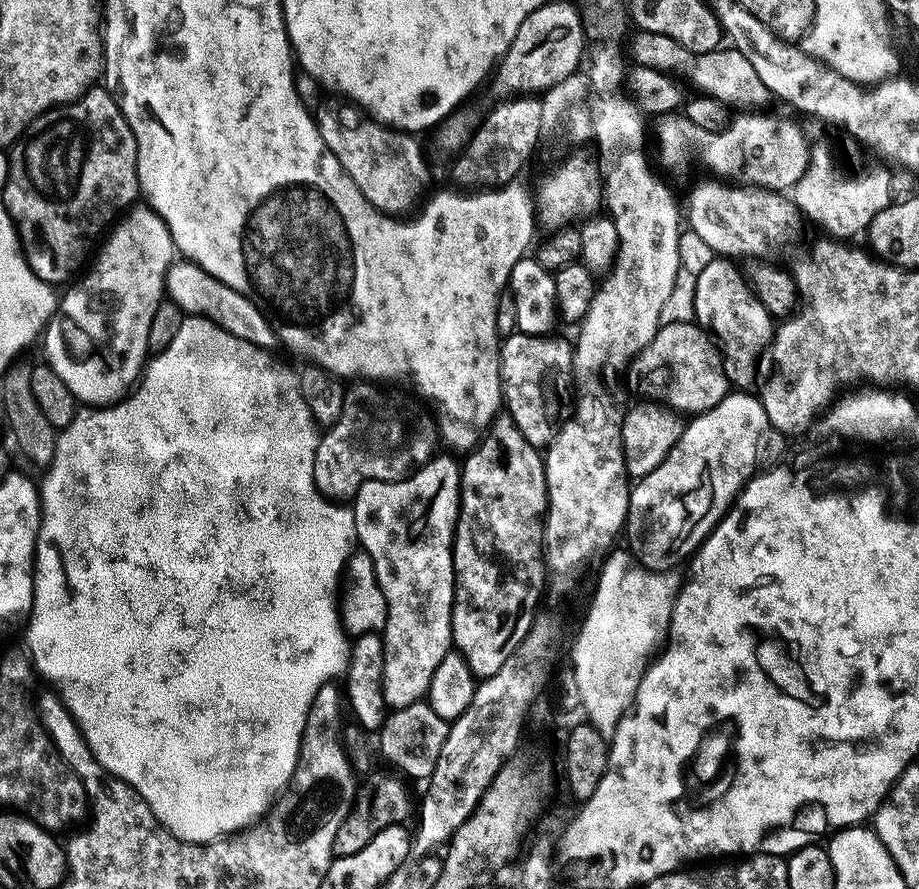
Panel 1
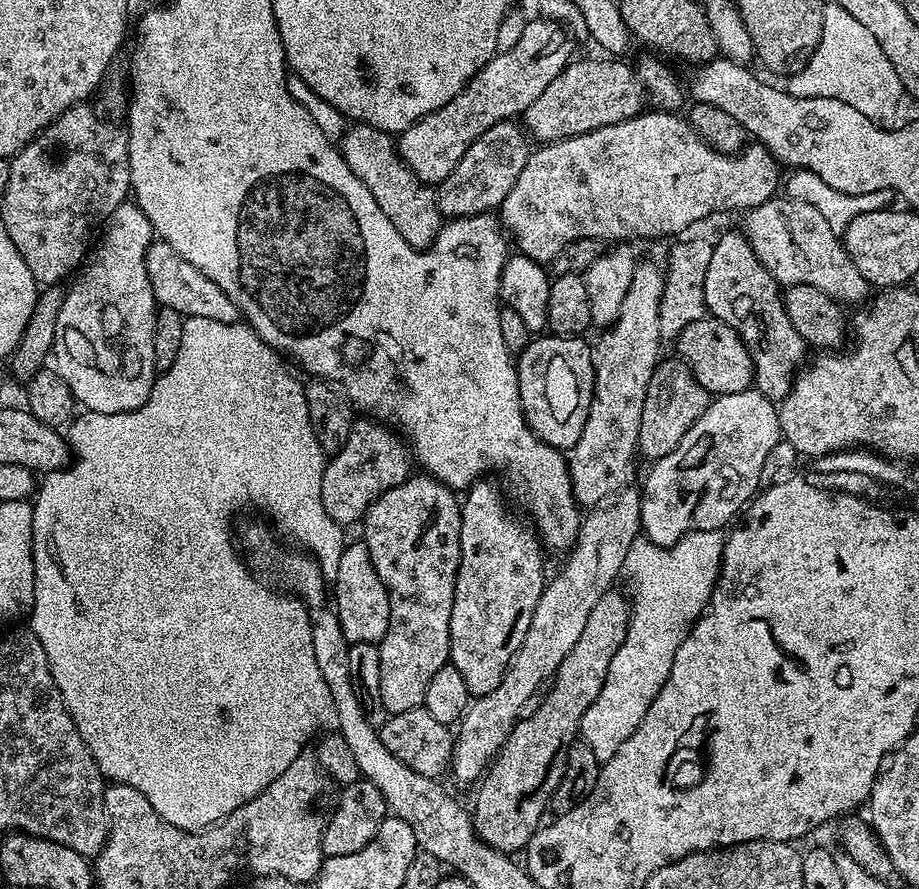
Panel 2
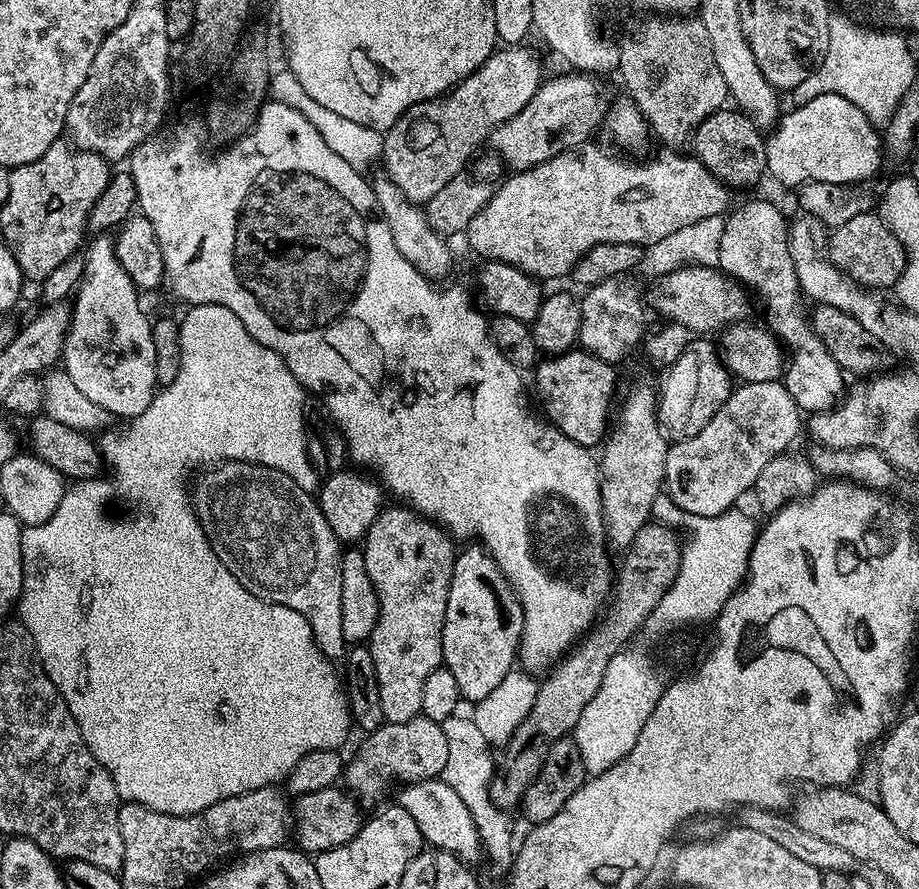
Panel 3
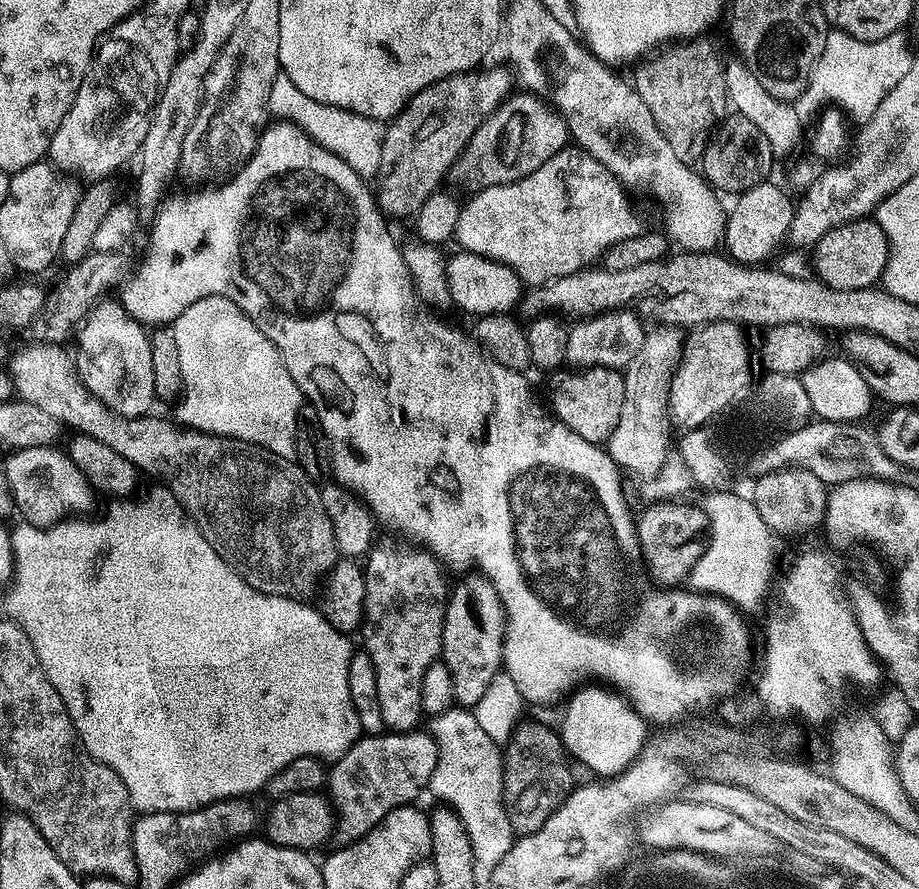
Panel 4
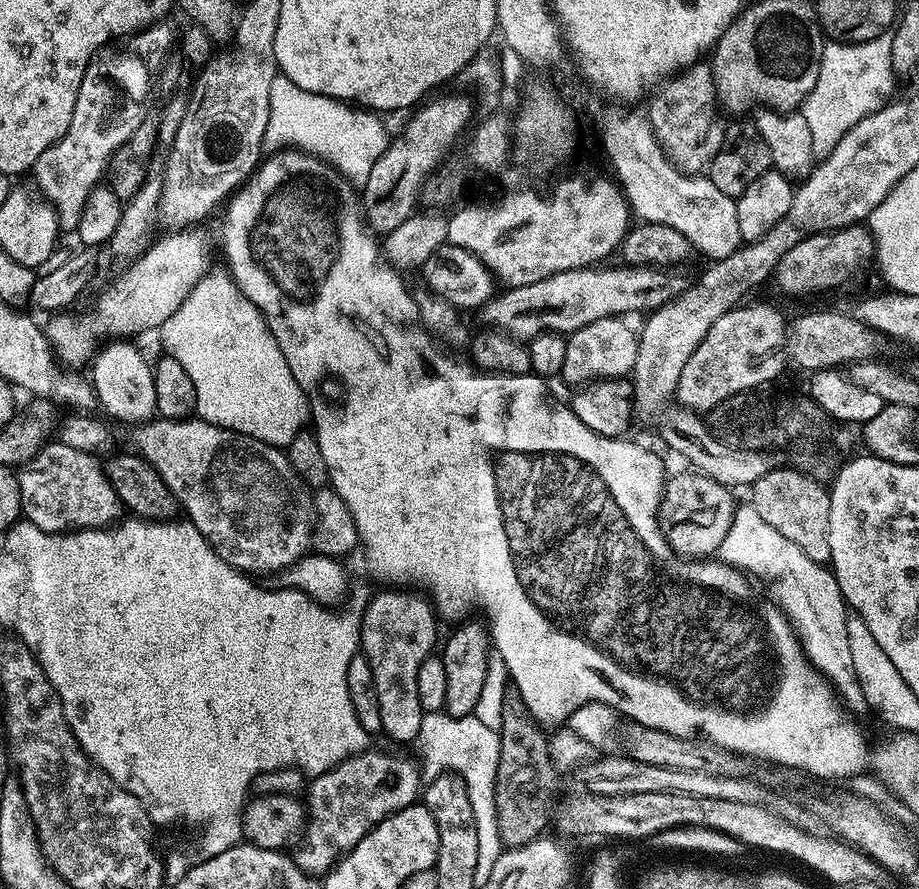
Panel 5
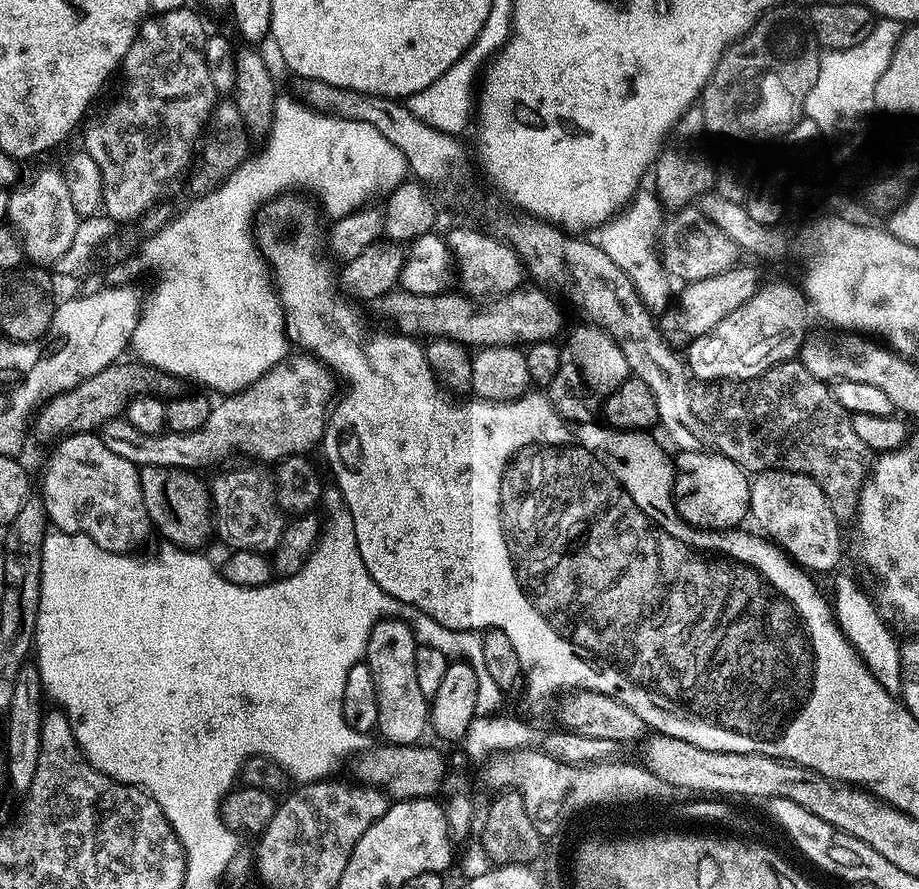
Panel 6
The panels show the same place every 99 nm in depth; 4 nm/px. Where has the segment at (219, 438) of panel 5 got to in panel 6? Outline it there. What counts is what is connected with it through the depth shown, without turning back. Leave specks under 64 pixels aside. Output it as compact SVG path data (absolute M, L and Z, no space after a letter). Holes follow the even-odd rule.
M248 462L245 468L220 472L210 482L211 523L214 536L225 544L225 549L238 552L275 553L284 537L286 516L276 496L276 481L267 467Z

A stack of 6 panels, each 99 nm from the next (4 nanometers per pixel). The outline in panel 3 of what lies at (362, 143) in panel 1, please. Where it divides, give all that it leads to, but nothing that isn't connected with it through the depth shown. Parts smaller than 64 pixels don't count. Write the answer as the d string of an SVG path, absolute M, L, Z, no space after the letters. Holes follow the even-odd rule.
M386 174L379 175L371 177L372 192L376 196L379 215L390 230L390 238L394 238L394 246L398 246L398 254L402 254L402 258L406 258L406 262L410 262L410 266L414 266L414 270L418 270L428 280L440 282L452 268L449 241L438 230L431 228L421 205L410 202L410 198L406 198L406 194L402 194L402 190L398 190L398 186L394 186L394 182Z

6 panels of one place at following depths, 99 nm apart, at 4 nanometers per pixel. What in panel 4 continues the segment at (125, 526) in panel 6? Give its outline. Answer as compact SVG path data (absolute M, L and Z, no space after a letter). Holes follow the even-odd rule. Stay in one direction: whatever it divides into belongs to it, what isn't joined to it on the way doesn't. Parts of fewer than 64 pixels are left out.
M59 447L22 448L11 453L12 456L2 471L6 474L6 482L10 482L12 502L17 513L21 512L27 523L36 528L51 528L69 518L80 518L92 508L94 489L91 482L84 477L68 456L67 451Z

